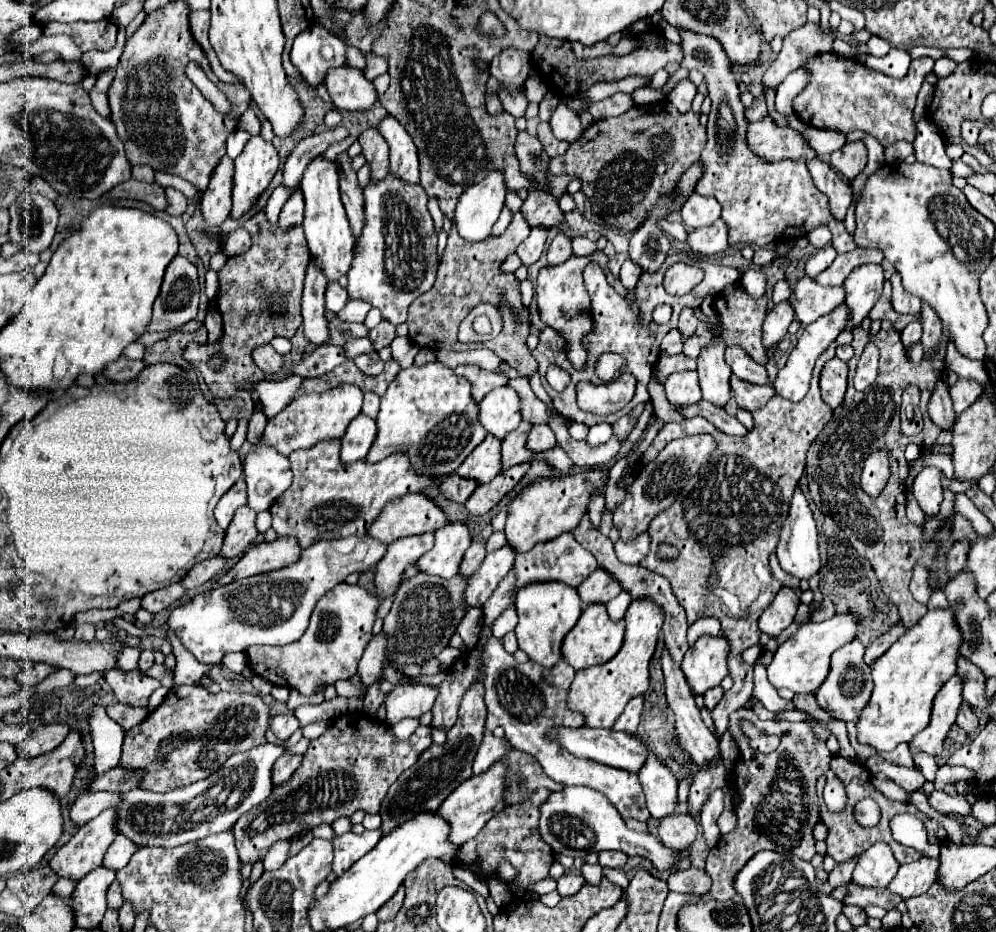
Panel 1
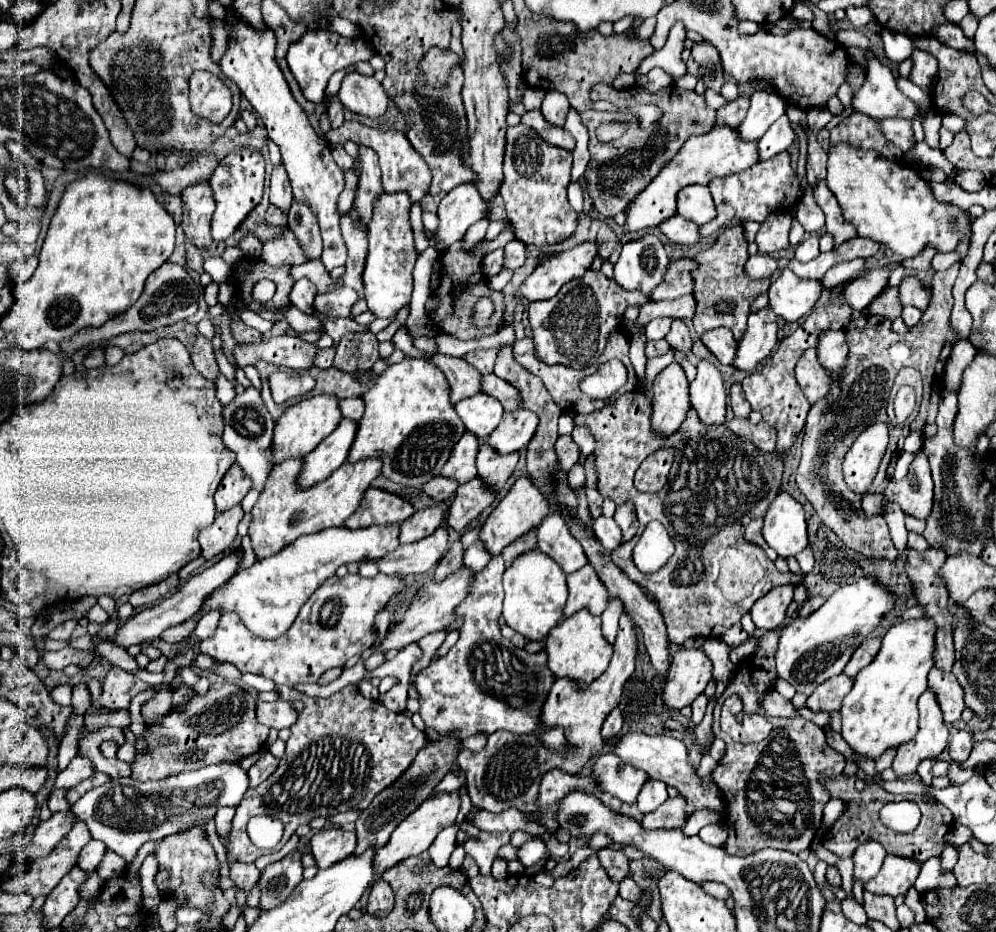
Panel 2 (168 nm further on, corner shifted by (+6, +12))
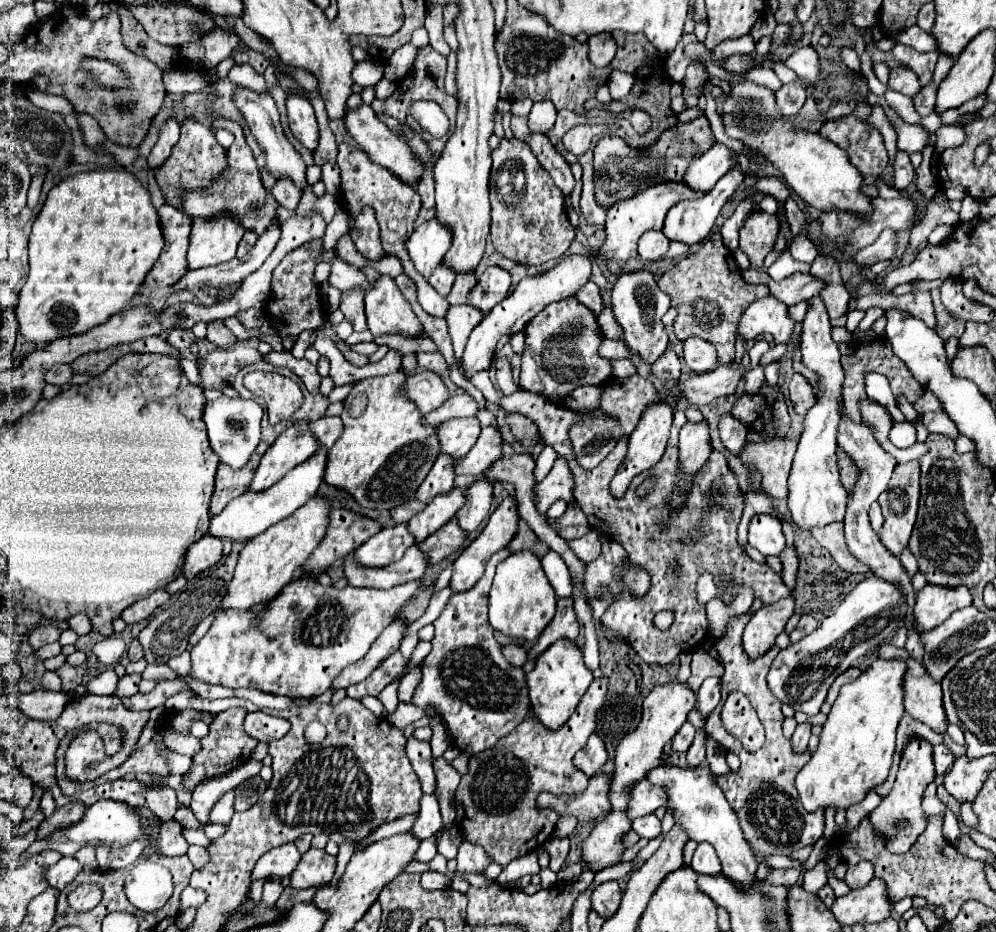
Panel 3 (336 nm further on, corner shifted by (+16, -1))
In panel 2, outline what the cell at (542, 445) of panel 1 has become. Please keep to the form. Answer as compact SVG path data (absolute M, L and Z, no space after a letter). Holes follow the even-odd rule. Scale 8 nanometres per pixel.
M526 409L504 413L498 427L486 439L486 443L498 451L498 455L520 451L534 435L538 427L538 415Z

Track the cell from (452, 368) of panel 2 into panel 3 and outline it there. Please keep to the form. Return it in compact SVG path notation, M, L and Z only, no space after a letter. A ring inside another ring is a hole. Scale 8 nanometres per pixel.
M416 372L408 376L404 388L424 414L428 414L432 408L440 408L450 398L442 378L434 372Z

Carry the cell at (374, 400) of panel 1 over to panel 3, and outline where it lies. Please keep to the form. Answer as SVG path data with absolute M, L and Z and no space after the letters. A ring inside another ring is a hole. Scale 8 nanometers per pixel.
M324 416L316 422L310 422L310 430L316 434L316 438L320 440L322 446L332 448L336 438L340 438L340 434L344 430L344 424L342 424L340 416Z

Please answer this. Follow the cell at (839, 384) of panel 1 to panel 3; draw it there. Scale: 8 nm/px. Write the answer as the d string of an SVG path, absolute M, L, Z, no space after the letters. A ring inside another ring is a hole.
M794 374L792 376L792 380L790 380L790 402L794 404L794 410L798 412L798 414L806 414L810 408L812 408L812 404L816 402L816 398L814 398L814 390L812 390L812 386L810 386L810 382L802 376L802 374Z

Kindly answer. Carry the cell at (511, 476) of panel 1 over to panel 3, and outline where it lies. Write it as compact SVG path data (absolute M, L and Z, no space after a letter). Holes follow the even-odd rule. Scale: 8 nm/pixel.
M454 516L452 520L448 520L448 524L444 524L444 528L438 528L436 534L432 534L428 540L424 540L420 544L420 548L424 548L424 552L428 552L428 556L432 556L432 566L438 564L440 560L444 560L446 556L450 556L452 552L456 552L462 542L466 540L468 532L464 532L458 524L458 518Z

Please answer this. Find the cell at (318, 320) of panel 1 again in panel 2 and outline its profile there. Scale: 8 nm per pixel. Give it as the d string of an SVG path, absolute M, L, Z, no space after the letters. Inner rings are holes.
M294 201L288 213L288 227L292 229L294 237L300 241L304 253L310 259L320 257L322 253L322 239L320 239L320 229L318 229L318 219L314 219L310 207L304 203Z

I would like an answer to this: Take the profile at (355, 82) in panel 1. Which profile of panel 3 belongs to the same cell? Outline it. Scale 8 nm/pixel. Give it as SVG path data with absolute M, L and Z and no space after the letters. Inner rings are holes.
M362 102L358 108L348 108L346 116L344 116L344 124L346 124L346 130L352 134L352 138L362 146L362 150L368 152L368 156L372 156L372 160L376 160L376 164L396 172L400 176L400 180L404 180L406 184L416 184L416 180L420 178L420 172L422 172L422 164L414 162L414 154L410 152L408 144L398 134L394 134L384 122L378 120L378 116L370 104Z

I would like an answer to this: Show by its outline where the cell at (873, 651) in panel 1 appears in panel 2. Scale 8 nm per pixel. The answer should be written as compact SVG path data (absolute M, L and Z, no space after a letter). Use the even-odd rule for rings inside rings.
M870 637L870 639L866 639L866 643L862 643L862 645L854 651L854 655L852 655L852 659L848 661L844 673L850 675L850 677L856 677L856 673L858 673L860 669L864 669L864 667L876 657L876 653L878 653L878 649L880 649L880 641L882 641L880 637Z

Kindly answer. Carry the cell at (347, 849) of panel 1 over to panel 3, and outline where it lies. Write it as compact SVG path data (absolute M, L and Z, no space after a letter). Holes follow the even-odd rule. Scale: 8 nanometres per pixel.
M310 848L306 854L302 854L302 860L290 874L292 888L310 888L328 884L334 876L334 870L336 870L336 856L326 854L326 850Z

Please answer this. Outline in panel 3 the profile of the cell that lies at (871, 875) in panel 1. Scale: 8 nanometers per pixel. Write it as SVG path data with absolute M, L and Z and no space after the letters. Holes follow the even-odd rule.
M862 860L862 862L854 864L854 866L848 866L844 882L850 888L864 888L872 878L874 878L874 866L868 860Z

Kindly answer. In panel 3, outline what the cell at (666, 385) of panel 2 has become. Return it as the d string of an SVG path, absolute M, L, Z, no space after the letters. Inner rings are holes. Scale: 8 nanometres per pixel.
M654 402L654 404L650 404L650 406L644 408L638 426L636 426L634 432L630 434L628 456L626 456L626 460L622 462L622 466L618 468L614 480L610 482L610 492L612 492L612 494L624 496L624 492L626 492L628 484L632 482L632 478L634 478L636 474L644 472L646 468L654 466L654 464L662 458L662 454L664 454L664 450L666 450L668 436L670 436L670 426L672 426L672 408L670 408L668 404L664 404L664 402Z

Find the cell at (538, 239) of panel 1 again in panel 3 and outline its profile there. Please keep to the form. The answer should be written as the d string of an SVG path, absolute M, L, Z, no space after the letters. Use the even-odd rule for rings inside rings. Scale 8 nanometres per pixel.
M500 266L486 268L486 272L478 280L480 282L468 292L468 302L482 308L484 312L490 312L500 300L504 300L512 286L510 272Z

